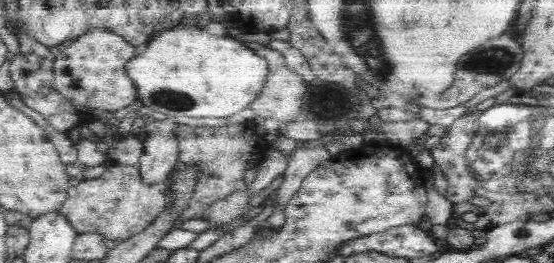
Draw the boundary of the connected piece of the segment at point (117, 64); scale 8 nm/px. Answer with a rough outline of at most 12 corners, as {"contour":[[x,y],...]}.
{"contour":[[87,26],[55,57],[63,97],[115,111],[136,101],[137,47]]}

